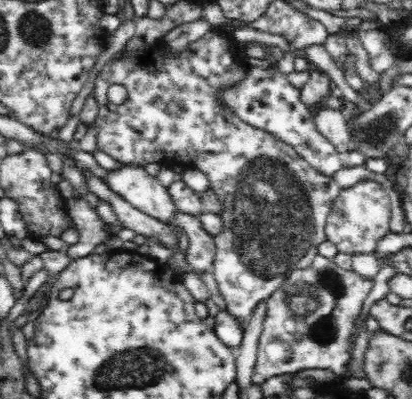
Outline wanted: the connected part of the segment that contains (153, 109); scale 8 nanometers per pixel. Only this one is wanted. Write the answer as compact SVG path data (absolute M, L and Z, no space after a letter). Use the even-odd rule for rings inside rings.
M213 29L180 51L169 53L167 44L158 41L130 53L123 50L111 56L103 64L95 82L93 95L99 103L99 110L92 124L97 127L97 150L123 164L157 162L164 166L189 163L206 174L209 188L220 196L223 203L218 214L223 219L223 232L214 236L216 255L212 273L227 303L226 312L231 312L233 319L238 320L241 327L246 327L255 308L282 288L291 272L307 269L313 263L318 255L317 248L327 240L325 224L340 188L333 177L323 176L311 168L290 144L281 142L275 135L267 136L267 131L259 132L257 127L247 128L247 124L239 124L235 116L219 116L219 112L215 112L211 88L231 84L231 80L243 76L235 64L245 60L246 56L244 52L239 55L239 51L233 49L233 41L232 35ZM111 84L121 84L127 89L123 104L117 105L107 99L107 88Z

